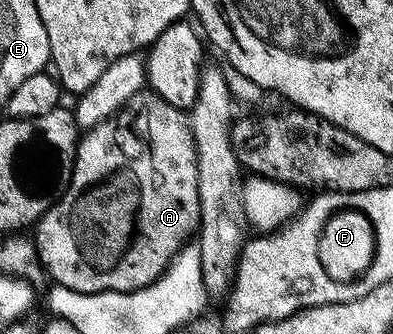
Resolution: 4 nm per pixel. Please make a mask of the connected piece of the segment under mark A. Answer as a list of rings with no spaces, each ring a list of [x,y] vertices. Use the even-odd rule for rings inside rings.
[[[144,91],[133,95],[133,99],[126,101],[112,117],[106,117],[101,123],[86,130],[79,138],[79,145],[75,148],[75,166],[69,187],[57,205],[49,207],[45,215],[39,218],[33,226],[33,240],[35,256],[48,278],[61,287],[71,288],[83,293],[99,292],[133,292],[135,289],[145,288],[153,284],[169,268],[172,259],[187,242],[196,236],[199,227],[198,203],[198,169],[195,162],[194,137],[188,121],[188,114],[184,110],[165,103],[157,94]]]

